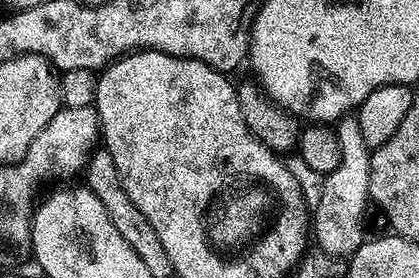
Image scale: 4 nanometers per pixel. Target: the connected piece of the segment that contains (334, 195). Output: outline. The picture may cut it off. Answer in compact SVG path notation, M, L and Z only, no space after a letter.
M346 116L336 123L339 140L339 168L324 175L323 197L319 208L311 211L311 234L317 237L316 247L328 254L351 256L367 240L365 234L365 205L370 205L369 156L371 148L363 140L356 117Z

